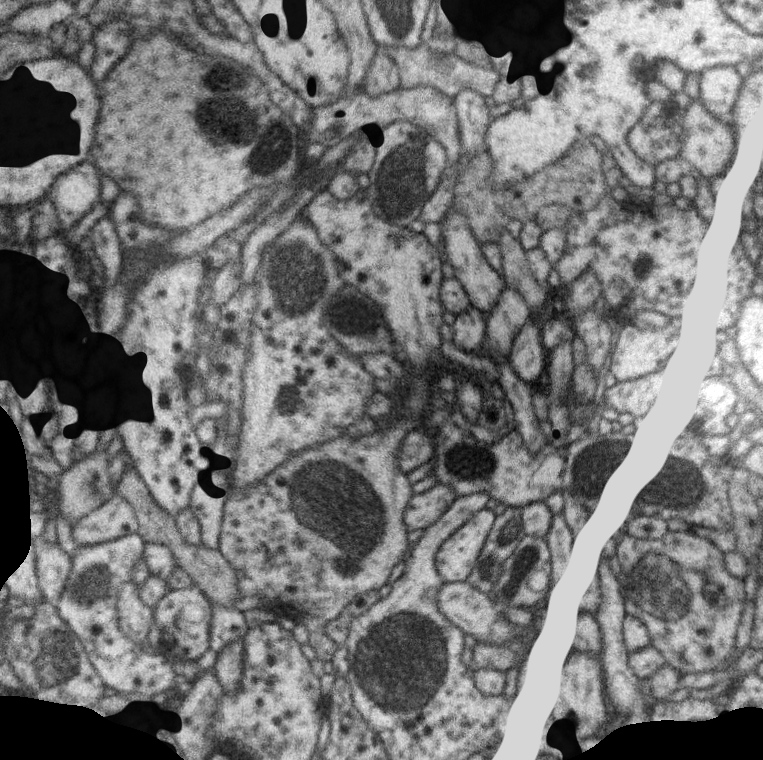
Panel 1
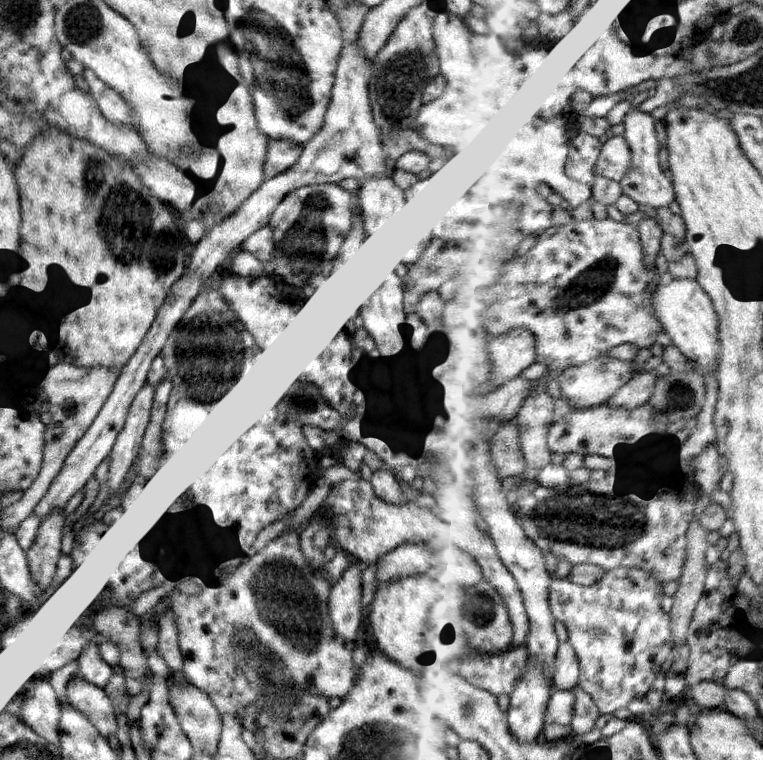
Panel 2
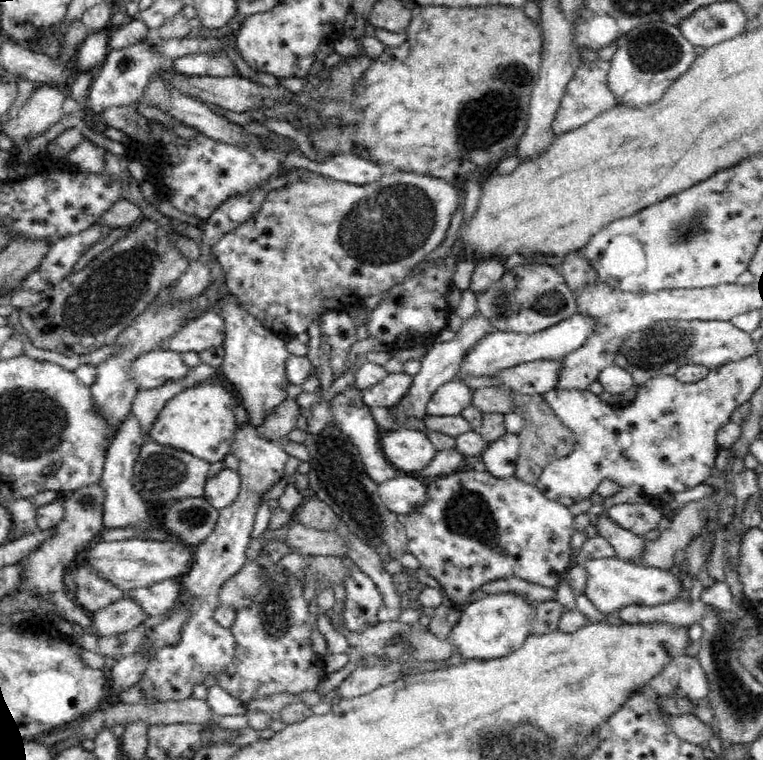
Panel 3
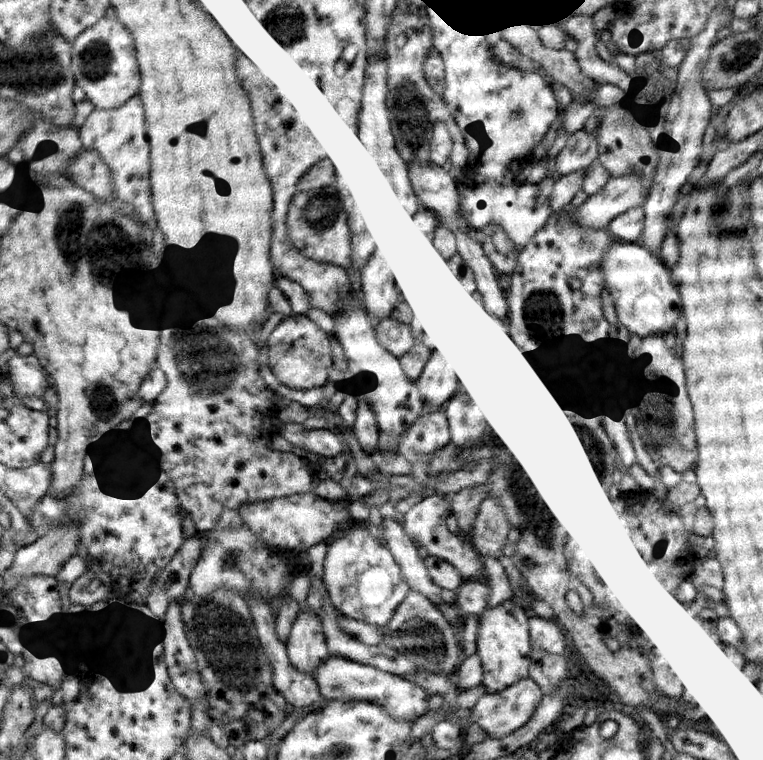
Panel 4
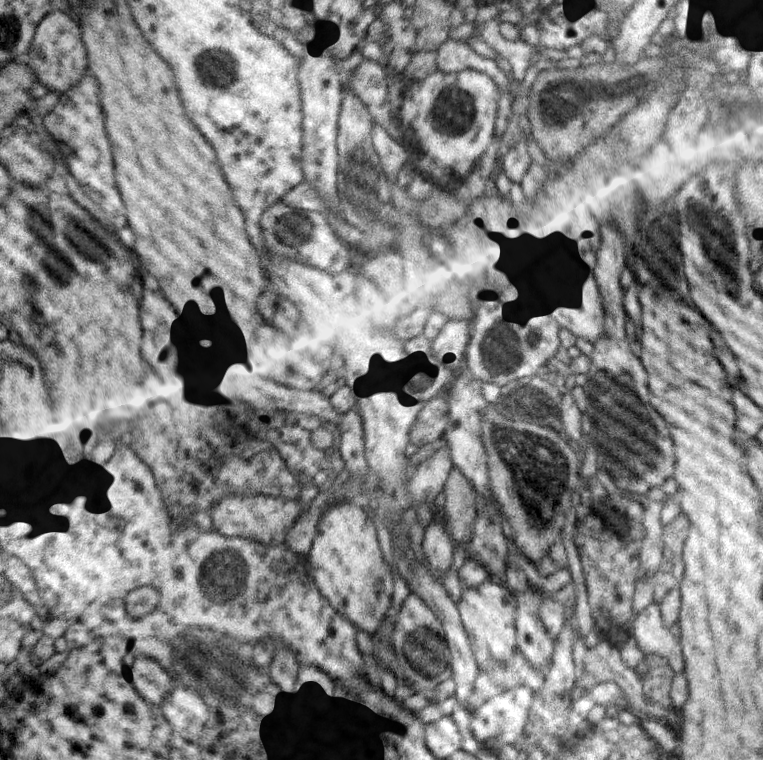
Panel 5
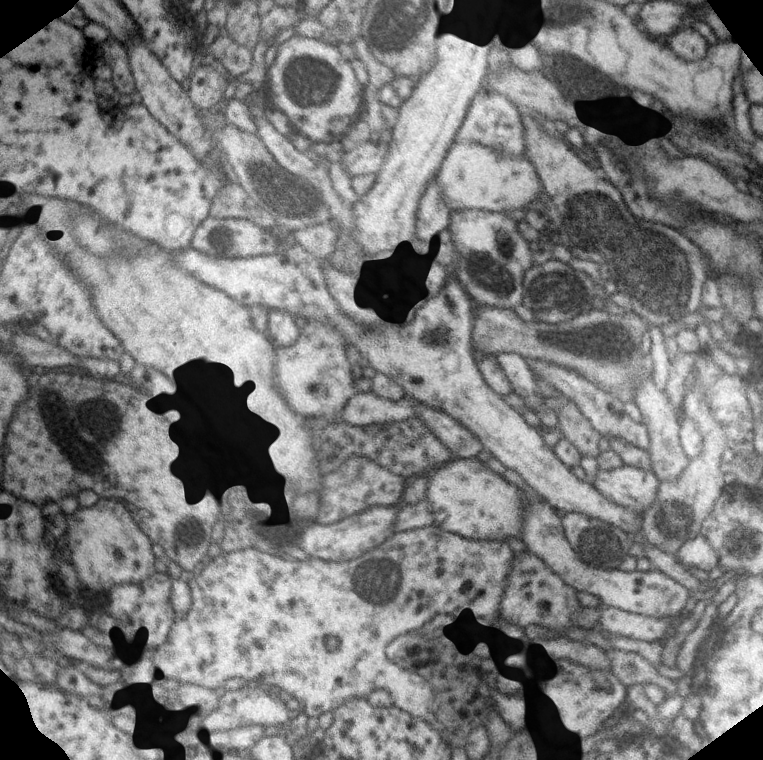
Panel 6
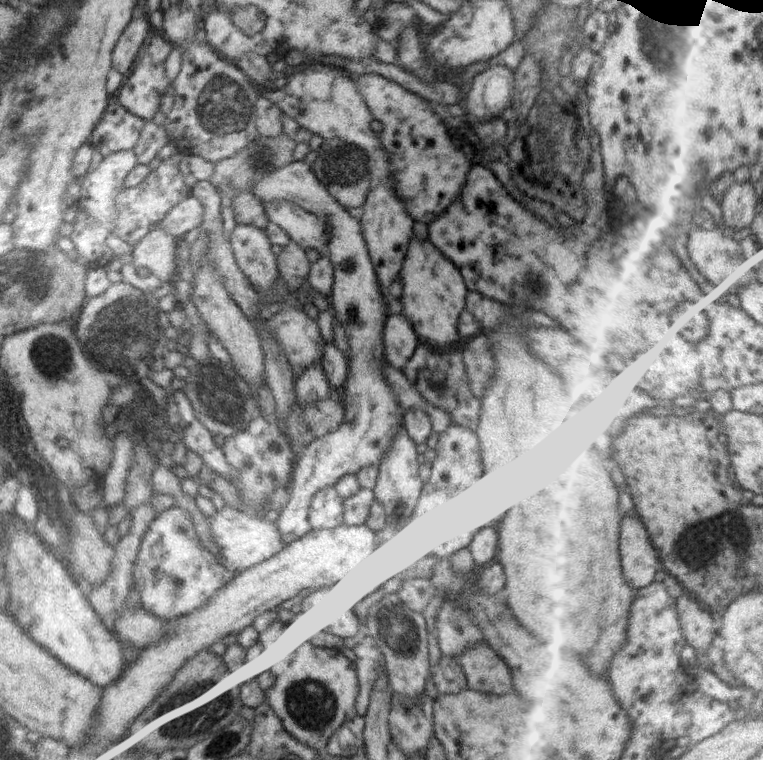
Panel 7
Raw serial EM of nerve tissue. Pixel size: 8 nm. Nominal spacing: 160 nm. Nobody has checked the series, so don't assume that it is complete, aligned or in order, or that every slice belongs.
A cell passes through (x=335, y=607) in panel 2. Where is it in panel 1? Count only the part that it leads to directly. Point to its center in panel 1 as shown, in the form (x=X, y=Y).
(x=426, y=509)

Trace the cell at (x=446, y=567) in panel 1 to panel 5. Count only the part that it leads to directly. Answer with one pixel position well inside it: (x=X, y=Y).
(x=345, y=559)

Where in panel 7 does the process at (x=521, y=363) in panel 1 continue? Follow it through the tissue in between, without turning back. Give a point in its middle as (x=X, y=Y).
(x=325, y=511)

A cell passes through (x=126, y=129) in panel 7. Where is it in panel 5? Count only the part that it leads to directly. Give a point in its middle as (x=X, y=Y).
(x=658, y=683)

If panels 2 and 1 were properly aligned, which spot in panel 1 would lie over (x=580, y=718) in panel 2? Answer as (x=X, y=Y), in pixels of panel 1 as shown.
(x=648, y=675)

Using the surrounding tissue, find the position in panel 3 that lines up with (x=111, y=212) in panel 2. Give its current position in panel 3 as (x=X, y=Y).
(x=503, y=94)

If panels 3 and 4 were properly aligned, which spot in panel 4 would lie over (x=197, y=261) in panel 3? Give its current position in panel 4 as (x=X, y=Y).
(x=215, y=551)

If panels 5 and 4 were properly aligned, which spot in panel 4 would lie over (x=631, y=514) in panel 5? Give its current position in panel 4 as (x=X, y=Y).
(x=665, y=504)

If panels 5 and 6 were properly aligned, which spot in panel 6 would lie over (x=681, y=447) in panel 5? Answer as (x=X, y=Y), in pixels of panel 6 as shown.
(x=687, y=240)

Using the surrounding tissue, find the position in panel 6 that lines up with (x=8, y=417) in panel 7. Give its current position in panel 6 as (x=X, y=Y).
(x=691, y=136)

